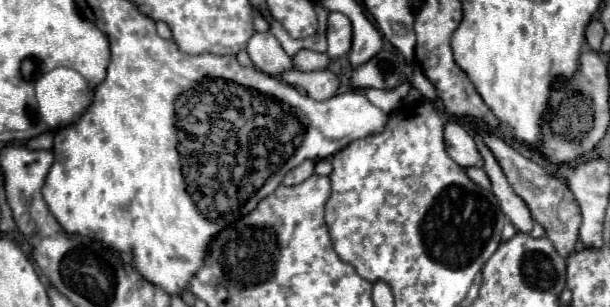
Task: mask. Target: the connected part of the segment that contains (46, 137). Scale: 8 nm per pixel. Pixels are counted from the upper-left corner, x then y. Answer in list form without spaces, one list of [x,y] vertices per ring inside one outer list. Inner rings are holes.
[[[44,132],[42,136],[36,136],[34,140],[28,140],[28,148],[42,148],[42,150],[50,150],[53,147],[52,132]]]

